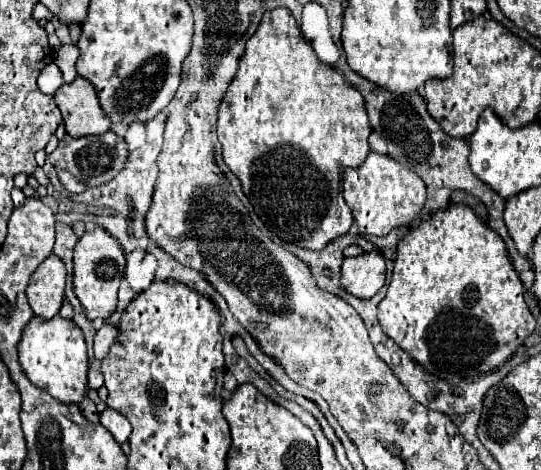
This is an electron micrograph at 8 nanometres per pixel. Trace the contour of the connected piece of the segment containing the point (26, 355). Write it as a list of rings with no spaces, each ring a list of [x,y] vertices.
[[[59,314],[51,320],[33,316],[23,330],[23,338],[17,346],[19,364],[27,378],[41,390],[49,392],[53,398],[65,404],[79,404],[87,392],[87,348],[83,332],[75,326],[73,320],[65,320]]]

